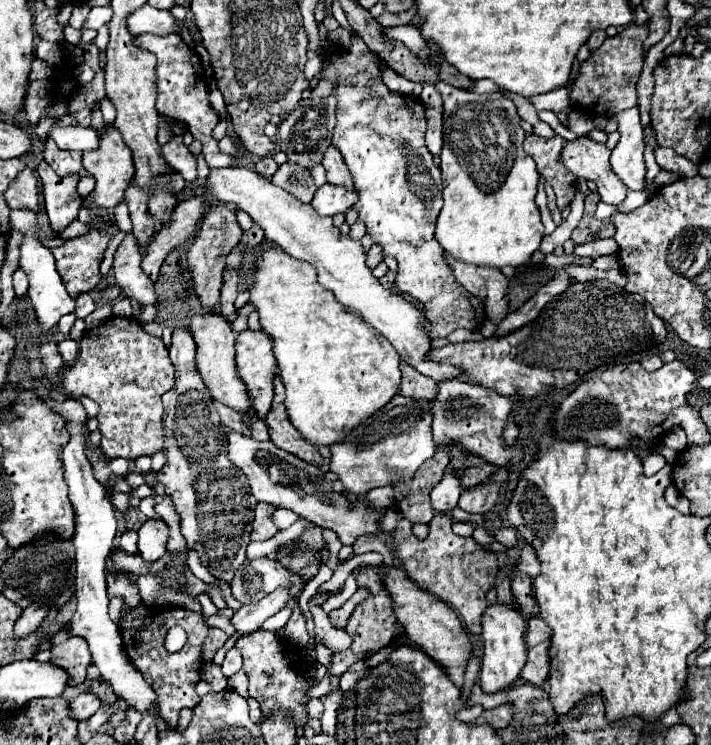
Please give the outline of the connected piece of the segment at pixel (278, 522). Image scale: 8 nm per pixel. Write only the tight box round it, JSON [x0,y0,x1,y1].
[272,509,299,529]

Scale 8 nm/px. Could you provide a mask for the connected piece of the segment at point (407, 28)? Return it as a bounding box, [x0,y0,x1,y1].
[384,25,432,61]

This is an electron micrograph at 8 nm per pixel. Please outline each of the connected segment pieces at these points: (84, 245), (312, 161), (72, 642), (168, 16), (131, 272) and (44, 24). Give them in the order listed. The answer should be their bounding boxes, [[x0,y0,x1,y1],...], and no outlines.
[[52,221,118,297],[278,89,336,169],[50,623,92,685],[128,5,182,35],[112,235,158,323],[34,1,64,43]]

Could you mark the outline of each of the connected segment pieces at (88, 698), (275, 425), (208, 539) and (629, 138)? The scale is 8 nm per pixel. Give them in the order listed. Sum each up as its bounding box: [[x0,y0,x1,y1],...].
[[70,691,100,721],[264,375,322,465],[156,327,258,583],[612,105,644,191]]

